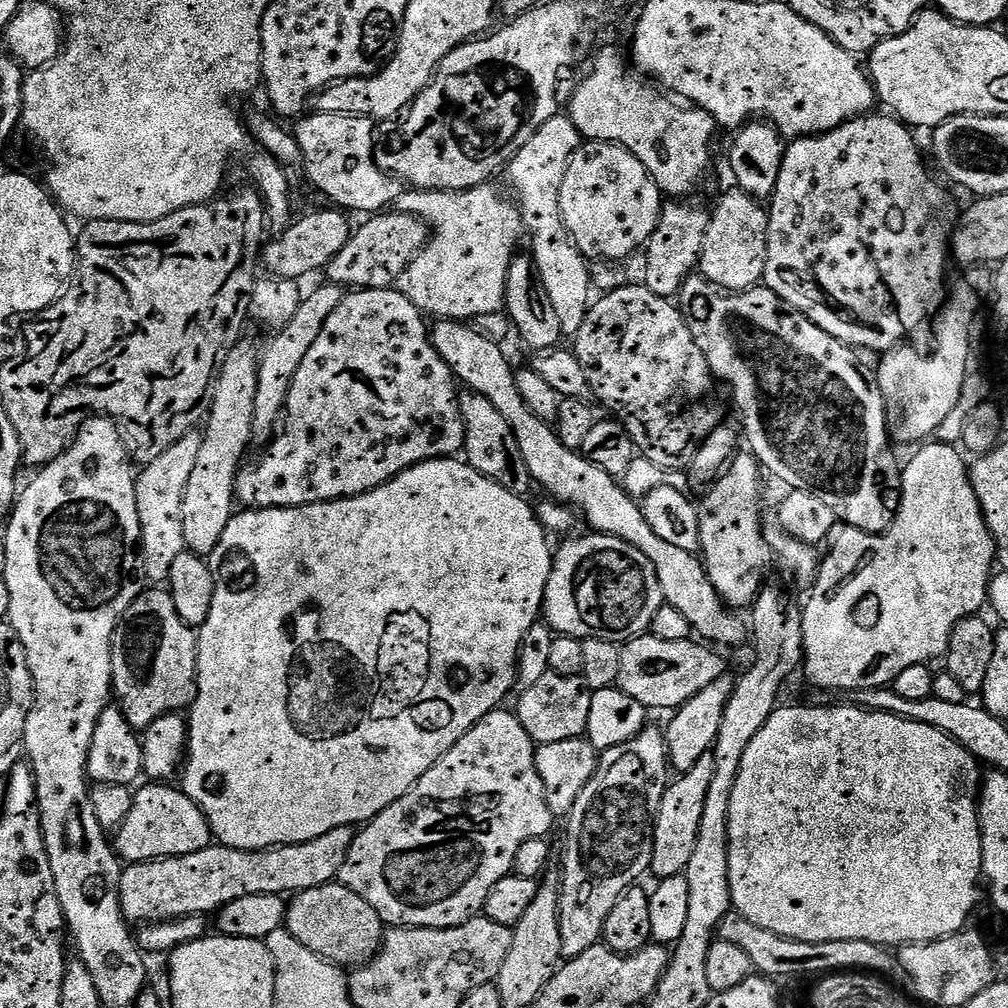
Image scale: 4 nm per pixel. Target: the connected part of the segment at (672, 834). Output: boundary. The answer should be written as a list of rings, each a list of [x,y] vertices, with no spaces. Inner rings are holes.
[[[711,754],[698,758],[698,762],[694,762],[688,772],[677,775],[664,789],[654,826],[656,853],[652,856],[651,871],[654,876],[656,872],[657,881],[683,876],[690,866],[694,846],[698,843],[698,828],[702,826],[702,808],[706,794],[710,794],[710,782],[714,782],[714,758]]]

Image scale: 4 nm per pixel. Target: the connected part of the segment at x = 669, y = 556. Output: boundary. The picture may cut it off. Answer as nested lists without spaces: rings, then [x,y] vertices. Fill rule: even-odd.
[[[437,319],[430,328],[432,348],[438,350],[446,366],[450,366],[453,376],[467,391],[482,394],[482,398],[487,398],[494,410],[498,410],[498,414],[506,418],[510,430],[514,430],[518,450],[522,450],[526,470],[530,470],[533,481],[539,487],[541,484],[552,495],[549,497],[555,503],[567,504],[579,513],[583,523],[585,520],[592,527],[589,529],[593,533],[622,538],[622,542],[630,542],[634,550],[642,550],[642,554],[650,558],[654,574],[658,574],[664,602],[674,606],[678,614],[686,617],[686,622],[690,622],[693,633],[701,641],[716,645],[740,644],[746,640],[745,621],[743,624],[736,617],[739,615],[735,611],[726,611],[726,605],[718,598],[718,590],[710,586],[704,561],[699,555],[681,550],[658,538],[650,522],[646,522],[644,509],[637,497],[630,496],[617,477],[606,474],[606,470],[594,466],[594,462],[586,462],[586,458],[577,449],[562,446],[562,438],[558,438],[555,427],[549,421],[538,418],[538,414],[534,414],[534,410],[526,406],[526,401],[518,391],[514,367],[504,357],[503,350],[490,337],[483,336],[478,329],[472,327],[476,326],[458,320]]]

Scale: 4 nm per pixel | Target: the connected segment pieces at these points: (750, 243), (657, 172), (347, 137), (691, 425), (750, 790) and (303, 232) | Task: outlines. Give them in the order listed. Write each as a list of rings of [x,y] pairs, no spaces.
[[[731,190],[711,209],[702,242],[699,275],[726,292],[746,292],[763,281],[768,249],[768,208],[750,194]]]
[[[602,48],[595,53],[591,61],[592,73],[577,86],[576,93],[572,96],[572,105],[569,108],[567,105],[567,115],[572,117],[574,126],[578,126],[585,141],[601,140],[607,144],[620,144],[626,150],[630,150],[630,154],[634,154],[634,158],[638,158],[638,162],[646,166],[650,178],[654,178],[658,190],[665,197],[692,198],[703,186],[704,179],[708,176],[708,167],[712,164],[712,135],[718,132],[715,118],[704,108],[685,106],[677,102],[655,83],[639,75],[631,76],[624,65],[624,56],[618,49]]]
[[[313,111],[297,119],[296,144],[300,147],[300,156],[304,159],[304,172],[308,180],[328,200],[333,200],[337,209],[345,213],[364,212],[363,214],[380,214],[391,209],[400,197],[402,184],[397,177],[383,172],[376,161],[376,137],[378,128],[367,116],[347,116],[346,114],[326,114]]]
[[[629,282],[624,288],[616,289],[613,292],[605,292],[599,297],[600,301],[593,303],[588,309],[586,318],[582,322],[582,330],[574,337],[574,351],[578,362],[582,362],[582,370],[586,370],[586,378],[592,387],[592,395],[598,401],[601,400],[609,408],[611,415],[623,424],[624,428],[630,434],[630,438],[636,443],[636,450],[639,455],[650,458],[650,462],[656,463],[663,468],[674,468],[684,470],[691,465],[692,460],[696,457],[696,451],[704,443],[706,438],[714,429],[721,427],[720,408],[716,405],[716,396],[712,393],[712,384],[714,377],[702,350],[694,342],[690,330],[684,321],[684,315],[680,313],[679,307],[669,297],[659,296],[644,287],[640,282]]]
[[[777,707],[770,714],[766,726],[754,734],[754,742],[746,746],[746,754],[742,754],[742,766],[734,782],[734,794],[730,794],[728,819],[728,877],[733,909],[750,918],[750,922],[762,926],[762,930],[774,930],[774,934],[782,934],[798,942],[861,940],[885,946],[903,946],[929,944],[955,936],[969,923],[973,893],[978,892],[976,879],[982,853],[982,765],[959,742],[942,734],[942,730],[934,730],[934,726],[907,720],[905,716],[896,716],[893,712],[870,712],[866,708],[843,707]]]
[[[343,211],[312,212],[301,220],[296,220],[276,241],[265,243],[262,249],[262,268],[269,277],[282,280],[303,281],[303,276],[311,272],[327,269],[330,258],[346,246],[348,237],[352,235],[353,225],[348,225],[349,217]]]

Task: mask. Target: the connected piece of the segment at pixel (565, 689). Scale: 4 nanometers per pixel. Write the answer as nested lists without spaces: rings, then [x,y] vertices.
[[[548,671],[546,674],[542,674],[542,679],[534,686],[530,686],[530,690],[519,693],[518,698],[520,698],[520,701],[514,705],[514,711],[517,718],[522,722],[522,726],[526,726],[526,734],[530,734],[530,738],[537,746],[549,744],[550,742],[578,740],[588,730],[588,723],[590,722],[590,698],[592,694],[592,689],[589,688],[587,682],[581,677],[562,678],[562,674],[554,674]]]

